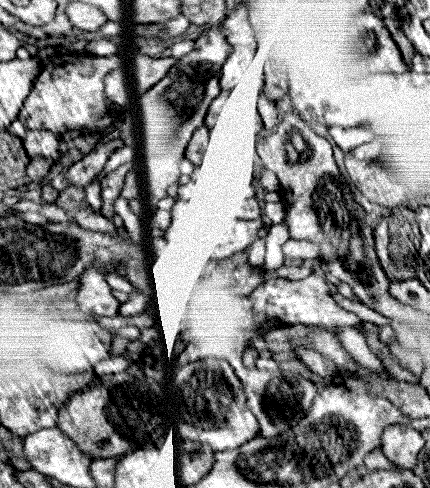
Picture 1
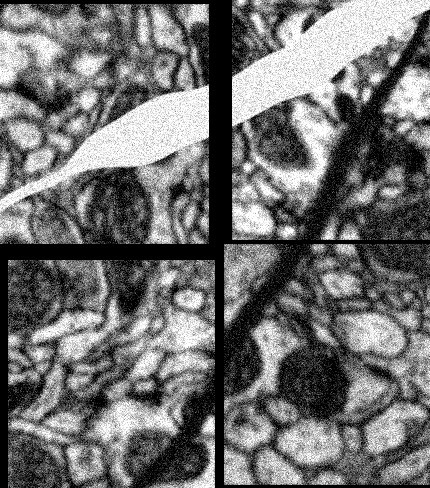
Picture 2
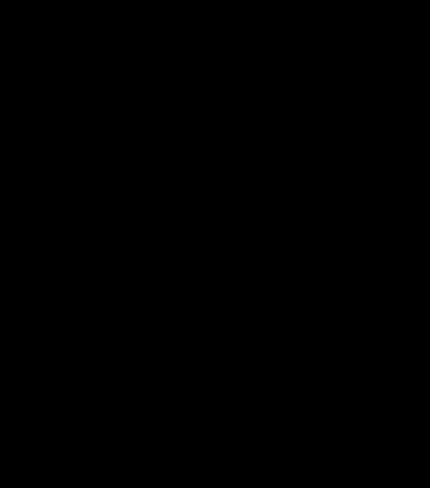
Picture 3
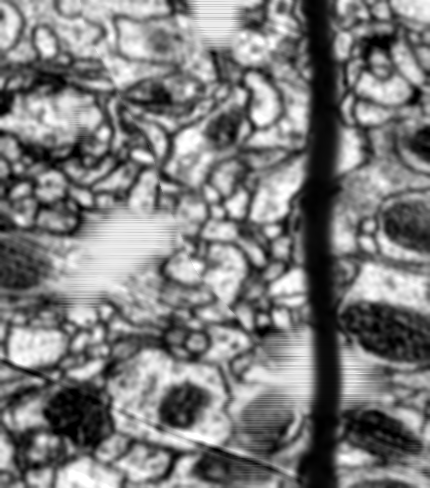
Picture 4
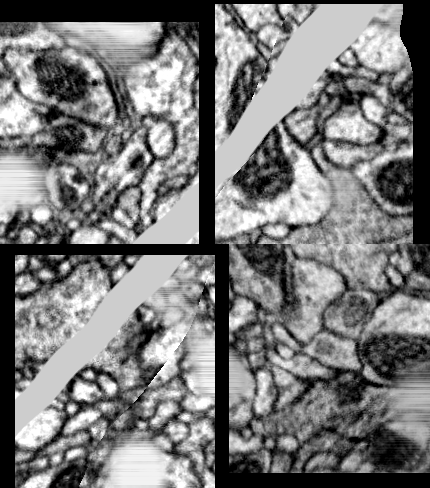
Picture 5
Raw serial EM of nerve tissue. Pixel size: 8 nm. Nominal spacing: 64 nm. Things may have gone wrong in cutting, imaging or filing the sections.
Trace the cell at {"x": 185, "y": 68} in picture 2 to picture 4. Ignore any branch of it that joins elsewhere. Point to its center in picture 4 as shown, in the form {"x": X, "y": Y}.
{"x": 256, "y": 160}

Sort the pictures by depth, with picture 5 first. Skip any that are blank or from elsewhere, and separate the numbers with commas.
5, 4, 1, 2

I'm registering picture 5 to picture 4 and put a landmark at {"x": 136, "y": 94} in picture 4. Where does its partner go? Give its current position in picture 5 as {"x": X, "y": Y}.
{"x": 51, "y": 137}

